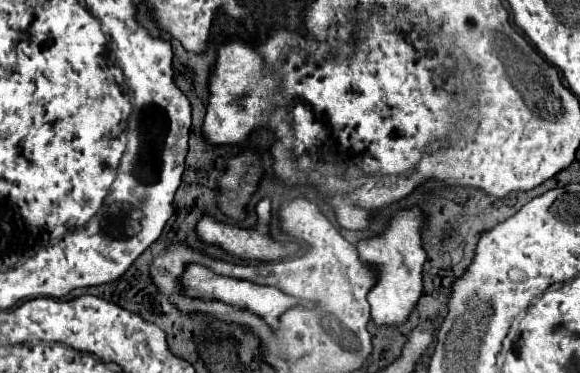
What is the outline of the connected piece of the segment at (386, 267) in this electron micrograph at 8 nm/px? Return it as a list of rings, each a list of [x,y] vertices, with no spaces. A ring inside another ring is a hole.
[[[413,208],[407,212],[397,212],[385,234],[357,244],[361,262],[365,262],[377,274],[375,284],[367,294],[367,300],[371,304],[371,318],[375,320],[375,324],[405,322],[421,296],[423,290],[421,270],[425,262],[425,250],[421,248],[421,236],[419,236],[421,228],[423,228],[423,216],[419,214],[417,208]]]

